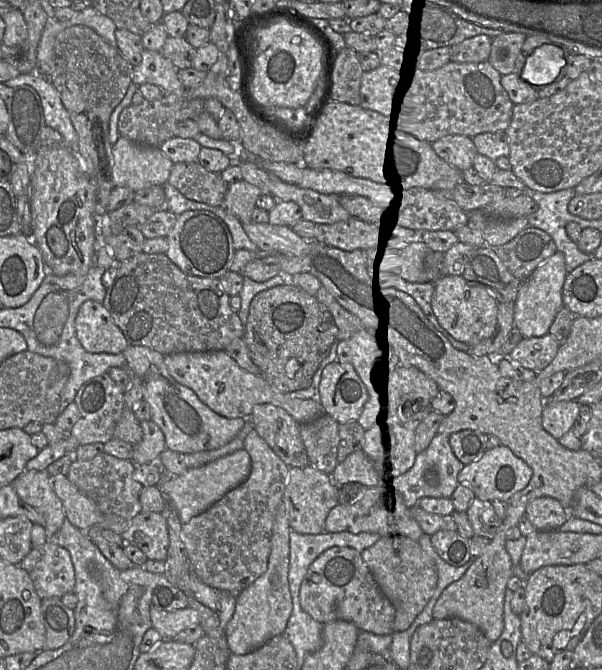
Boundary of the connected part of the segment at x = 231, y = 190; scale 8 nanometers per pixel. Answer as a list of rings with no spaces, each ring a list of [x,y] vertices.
[[[242,179],[228,185],[223,207],[242,224],[248,223],[251,222],[251,214],[256,208],[255,201],[262,194],[258,187]]]

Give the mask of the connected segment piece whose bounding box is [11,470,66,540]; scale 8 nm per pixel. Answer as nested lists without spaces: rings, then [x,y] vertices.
[[[25,470],[11,485],[21,500],[43,515],[50,540],[66,520],[62,501],[53,488],[53,477],[47,471]]]

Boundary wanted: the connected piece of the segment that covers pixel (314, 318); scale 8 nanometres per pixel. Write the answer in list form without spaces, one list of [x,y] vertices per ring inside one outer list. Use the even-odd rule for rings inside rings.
[[[288,282],[258,292],[249,305],[243,339],[259,374],[274,389],[289,394],[307,389],[338,334],[329,310],[316,296]]]

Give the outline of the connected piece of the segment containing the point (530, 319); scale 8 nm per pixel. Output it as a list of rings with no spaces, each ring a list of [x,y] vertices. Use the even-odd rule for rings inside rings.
[[[561,251],[547,258],[533,273],[522,282],[516,301],[513,304],[513,324],[523,338],[541,337],[549,332],[559,310],[563,307],[562,287],[567,272],[565,257]]]

